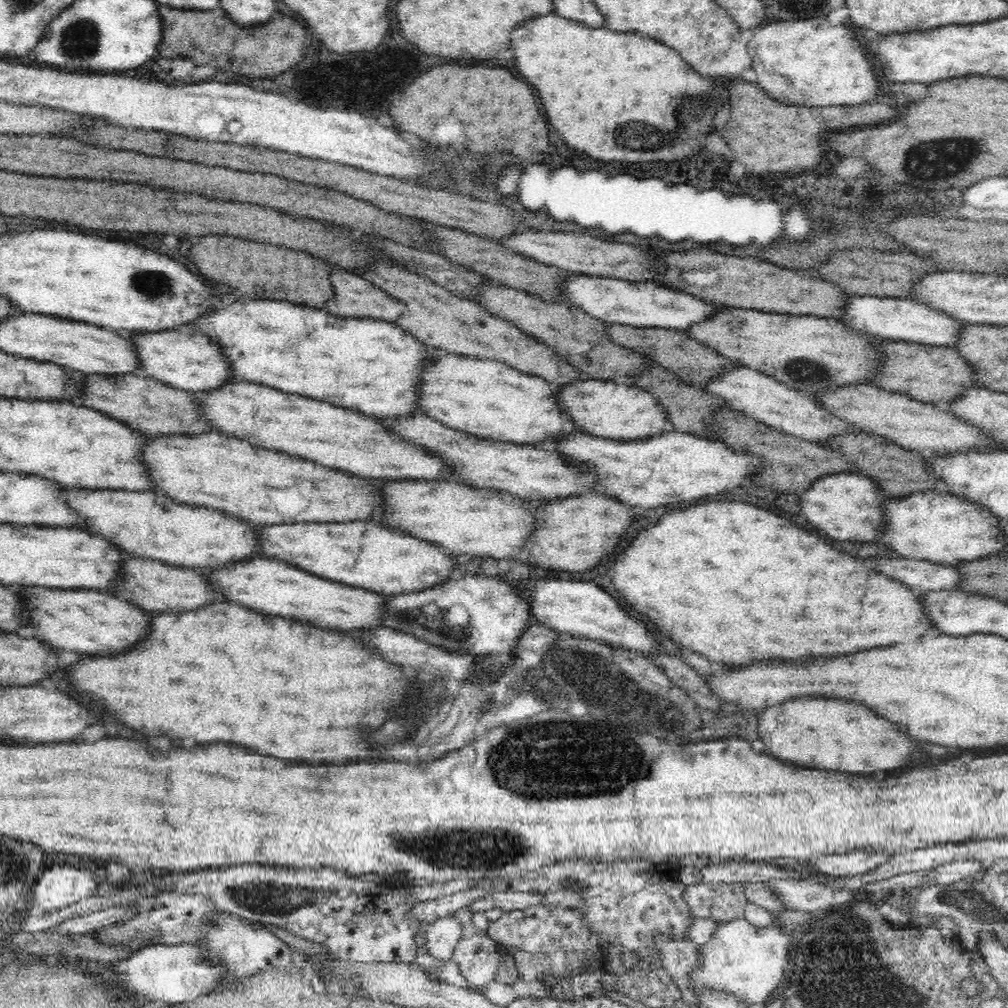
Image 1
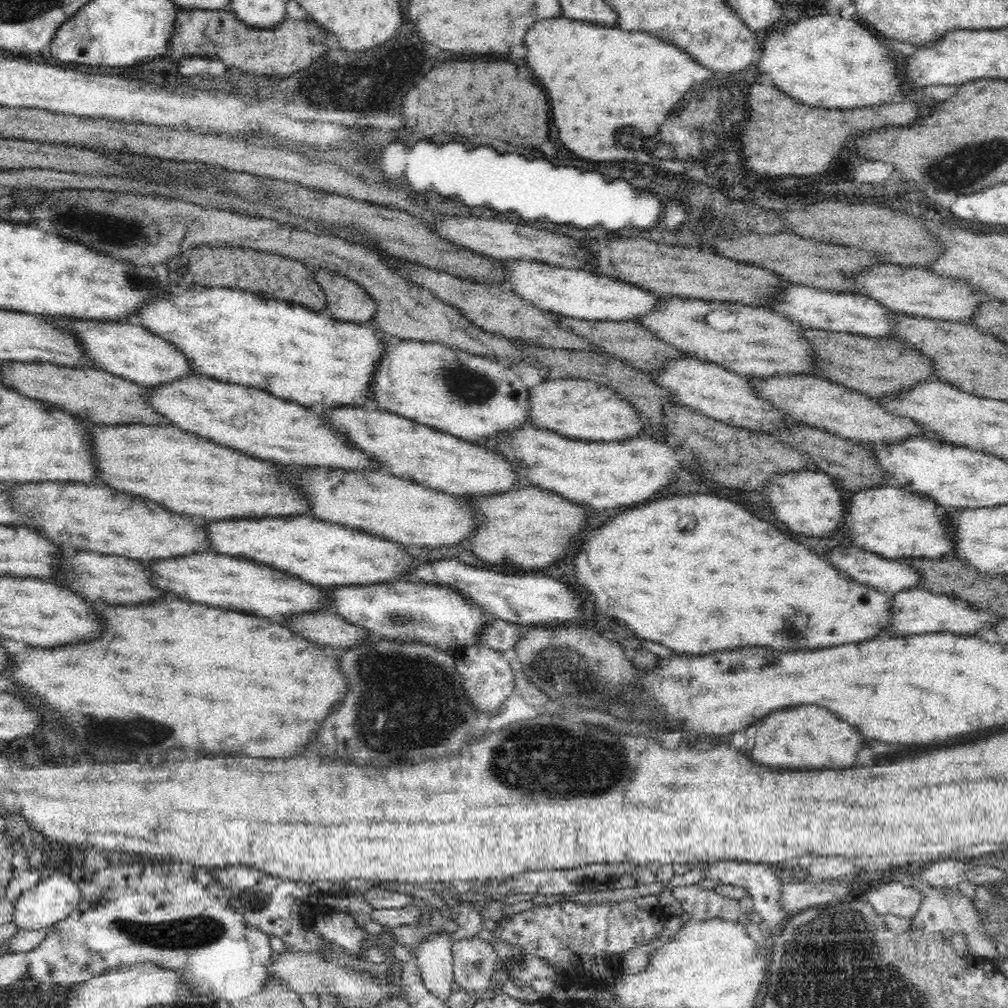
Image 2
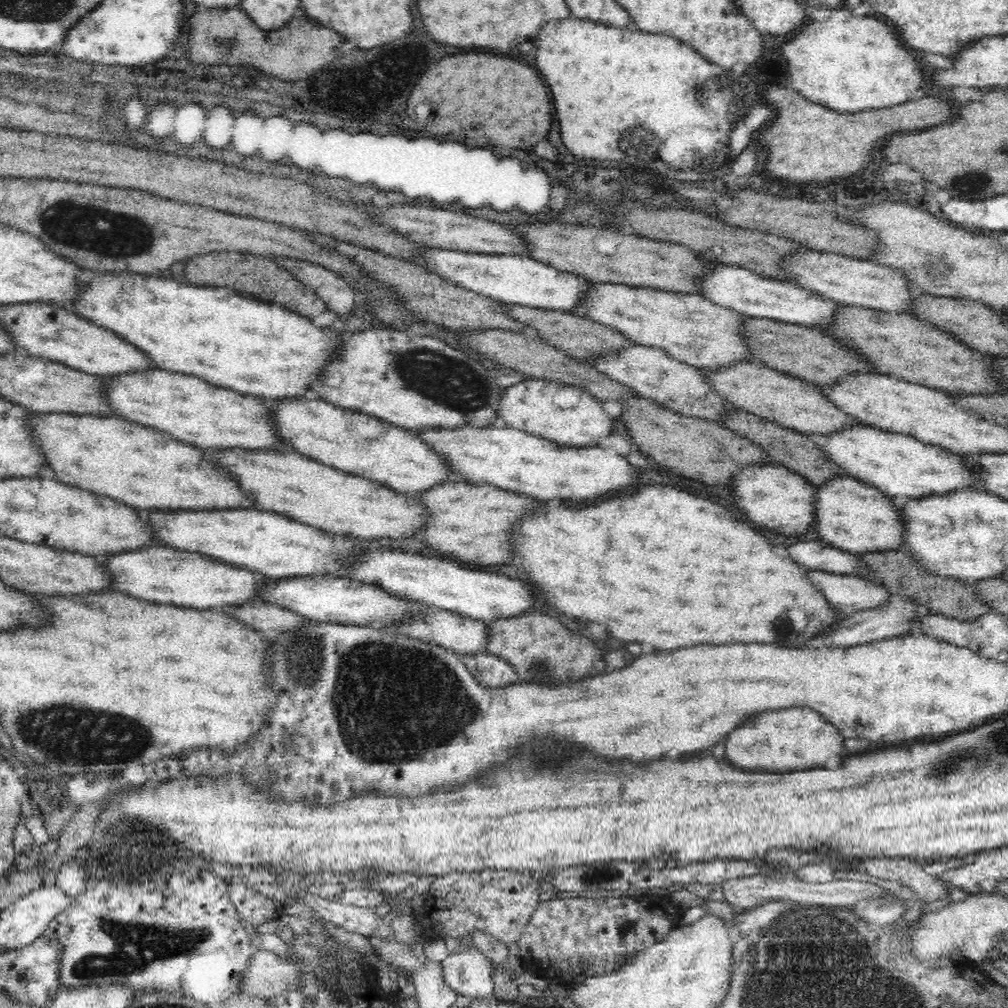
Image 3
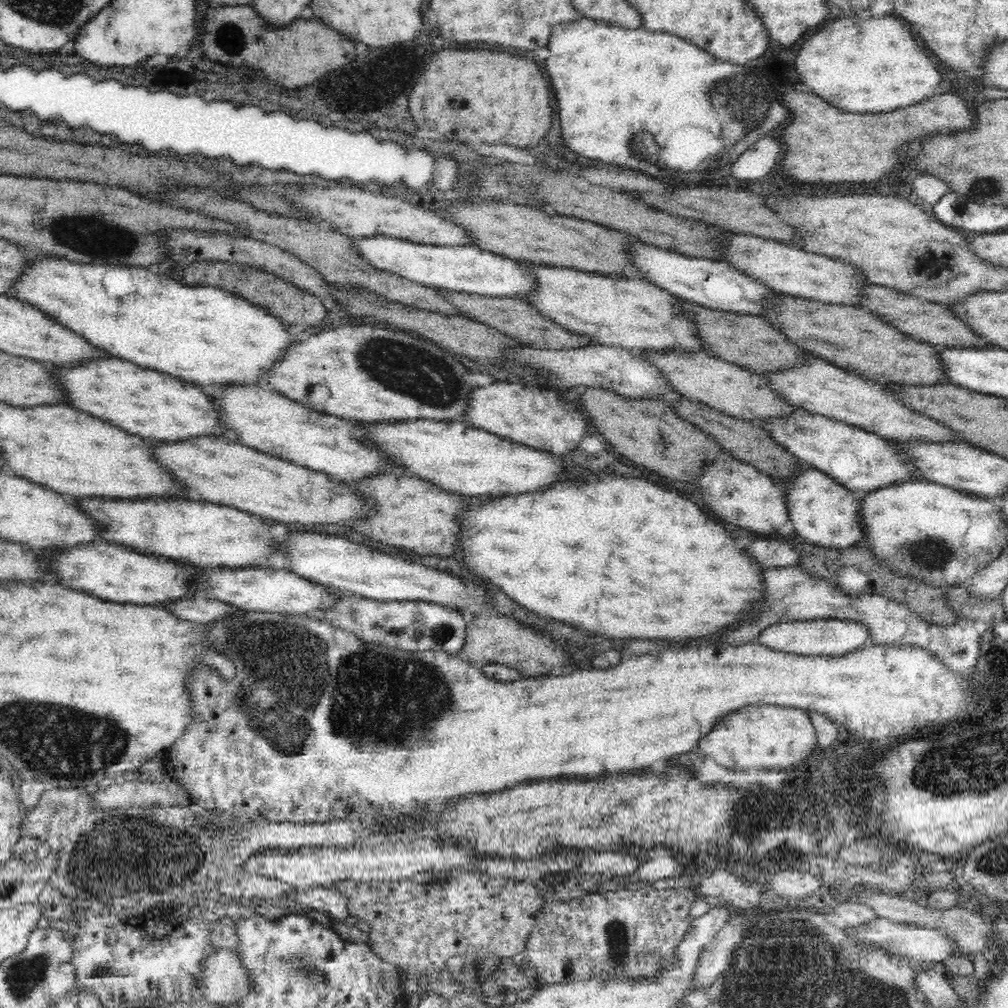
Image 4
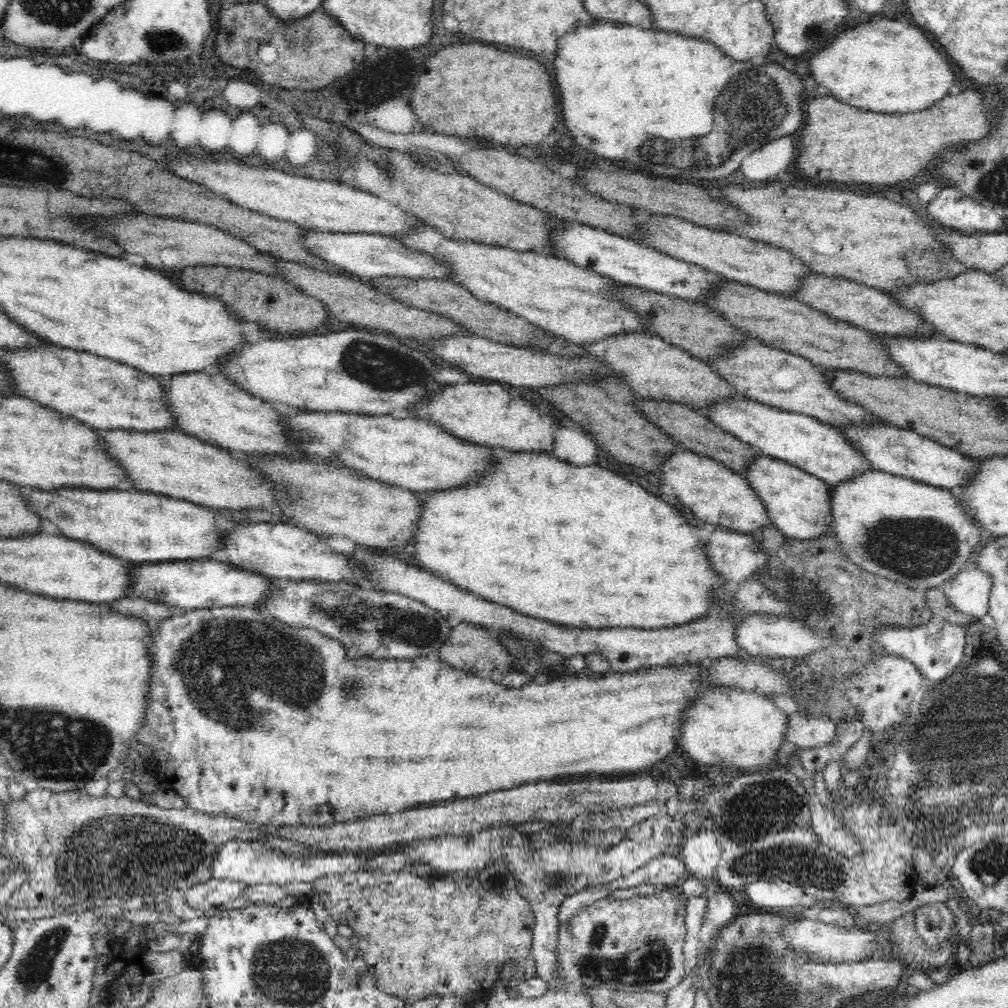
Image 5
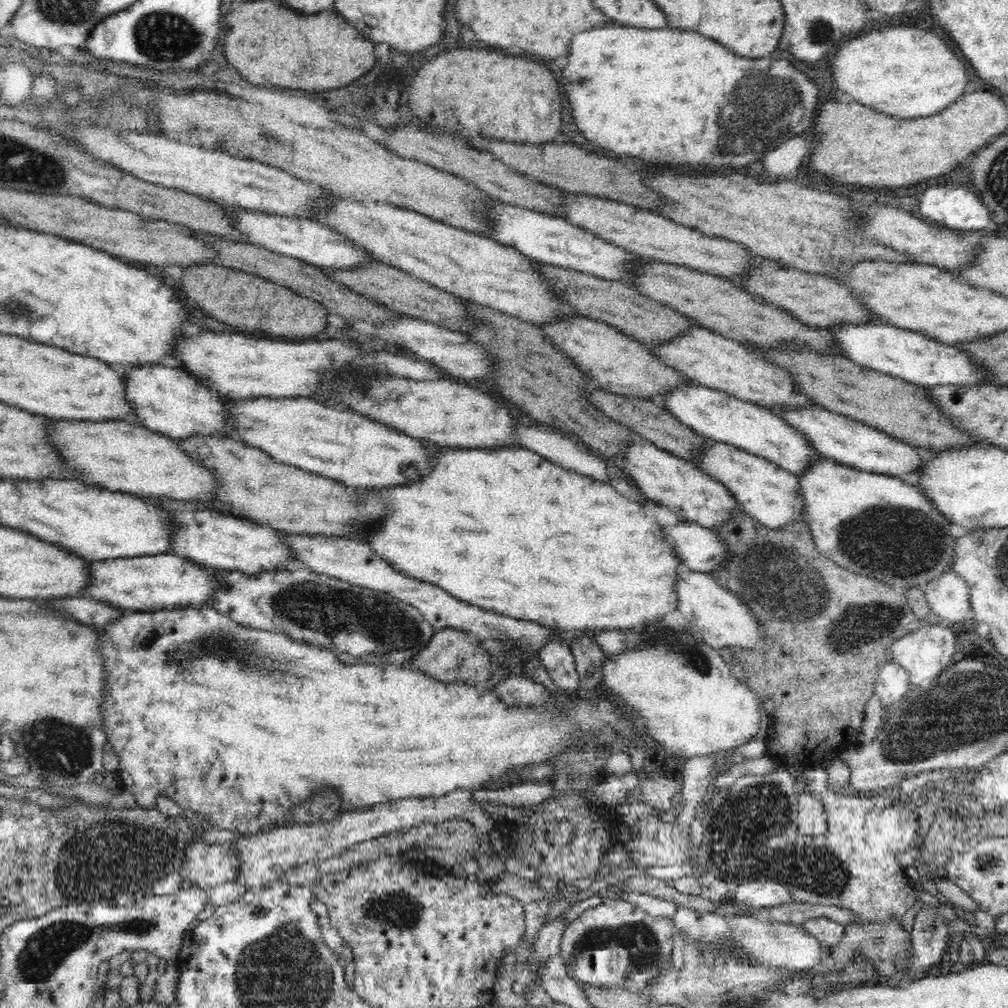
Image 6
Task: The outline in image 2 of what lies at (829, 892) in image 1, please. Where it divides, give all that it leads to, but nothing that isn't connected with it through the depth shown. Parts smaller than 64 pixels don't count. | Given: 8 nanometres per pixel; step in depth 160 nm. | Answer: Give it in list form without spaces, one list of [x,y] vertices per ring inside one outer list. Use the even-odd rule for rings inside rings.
[[[719,861],[718,863],[711,864],[711,868],[708,871],[708,879],[716,879],[724,884],[728,883],[748,888],[750,895],[753,897],[753,911],[762,918],[760,925],[762,925],[765,931],[769,931],[768,928],[775,926],[784,918],[789,919],[796,913],[790,912],[784,907],[784,903],[782,903],[784,891],[782,890],[784,890],[785,884],[772,872],[769,865],[745,861]]]

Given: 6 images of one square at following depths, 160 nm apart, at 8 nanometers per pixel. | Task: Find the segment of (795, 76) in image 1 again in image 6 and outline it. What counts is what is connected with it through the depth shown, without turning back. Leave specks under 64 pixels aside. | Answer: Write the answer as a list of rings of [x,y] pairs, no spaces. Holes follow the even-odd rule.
[[[908,26],[878,28],[870,34],[846,40],[836,50],[830,68],[836,88],[844,90],[864,106],[872,106],[882,114],[898,118],[940,112],[952,104],[954,98],[964,94],[964,84],[968,80],[962,60],[958,60],[946,42],[934,32]]]

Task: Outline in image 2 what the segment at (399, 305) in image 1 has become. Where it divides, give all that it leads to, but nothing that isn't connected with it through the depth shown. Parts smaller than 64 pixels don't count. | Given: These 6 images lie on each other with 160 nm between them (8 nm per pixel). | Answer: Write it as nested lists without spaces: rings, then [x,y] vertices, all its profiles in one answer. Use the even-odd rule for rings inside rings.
[[[319,268],[314,273],[326,293],[327,313],[332,318],[360,324],[377,315],[378,301],[360,283]]]

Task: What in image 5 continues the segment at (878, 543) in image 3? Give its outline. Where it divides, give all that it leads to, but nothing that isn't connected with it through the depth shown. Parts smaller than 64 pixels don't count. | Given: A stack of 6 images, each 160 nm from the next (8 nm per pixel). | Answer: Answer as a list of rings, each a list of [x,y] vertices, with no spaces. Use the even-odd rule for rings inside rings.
[[[770,455],[758,456],[744,474],[766,505],[770,522],[782,533],[798,540],[818,540],[834,531],[833,487],[786,461]]]

